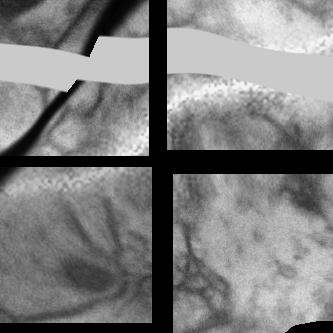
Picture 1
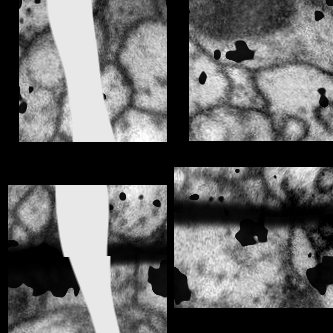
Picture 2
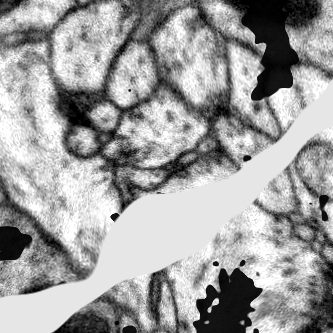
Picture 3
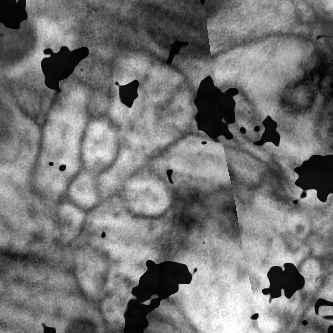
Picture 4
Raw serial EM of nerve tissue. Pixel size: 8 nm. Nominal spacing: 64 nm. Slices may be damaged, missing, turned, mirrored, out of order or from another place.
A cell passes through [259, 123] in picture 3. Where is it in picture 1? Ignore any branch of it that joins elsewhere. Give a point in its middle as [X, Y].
[213, 19]

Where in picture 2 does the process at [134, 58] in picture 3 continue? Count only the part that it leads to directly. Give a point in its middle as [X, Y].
[111, 92]

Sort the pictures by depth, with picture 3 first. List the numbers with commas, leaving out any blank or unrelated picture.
3, 2, 1, 4

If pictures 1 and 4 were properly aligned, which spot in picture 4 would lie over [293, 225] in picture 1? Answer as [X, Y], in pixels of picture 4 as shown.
[269, 220]

